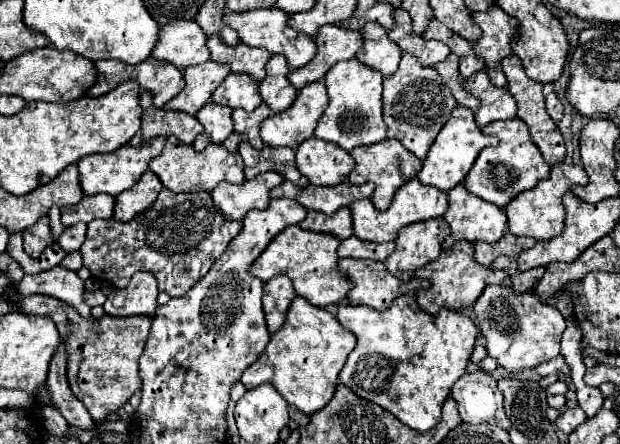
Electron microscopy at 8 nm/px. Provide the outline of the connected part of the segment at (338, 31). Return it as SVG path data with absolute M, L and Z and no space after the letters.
M322 25L322 29L318 29L314 41L316 41L318 51L312 57L312 61L300 69L290 71L290 75L288 75L290 83L296 89L302 89L304 85L308 85L312 81L320 81L334 63L354 59L356 53L362 49L362 33L348 31L338 25Z

